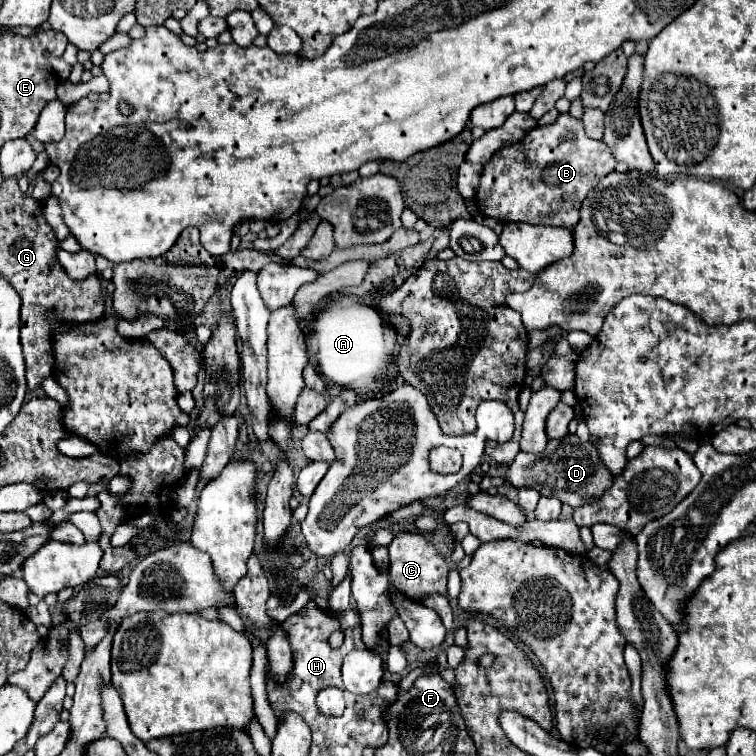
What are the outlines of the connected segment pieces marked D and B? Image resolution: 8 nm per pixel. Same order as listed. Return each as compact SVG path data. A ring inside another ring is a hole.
M566 435L564 439L548 441L546 451L542 451L540 455L520 451L510 463L506 479L514 489L532 487L540 495L556 497L570 507L578 507L582 503L590 503L590 499L594 499L596 495L602 495L602 491L610 487L614 475L610 475L610 471L602 467L598 451L594 451L592 443L582 443L576 435Z
M560 113L552 125L534 127L520 143L502 147L490 163L484 165L480 187L476 191L478 209L498 221L520 221L530 225L574 227L580 205L598 181L614 171L616 159L610 149L584 133L580 119Z

